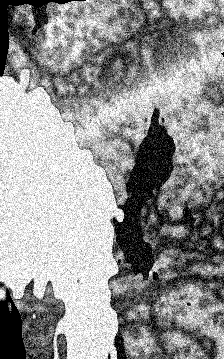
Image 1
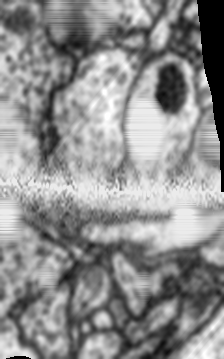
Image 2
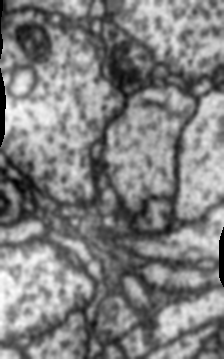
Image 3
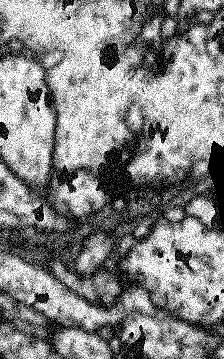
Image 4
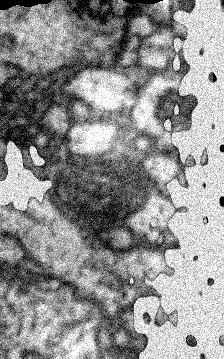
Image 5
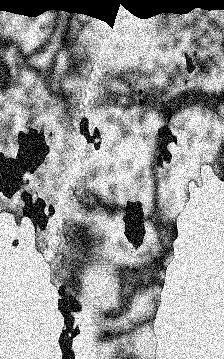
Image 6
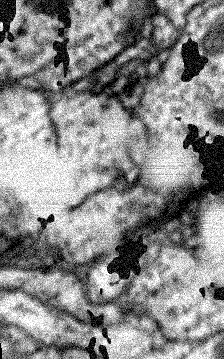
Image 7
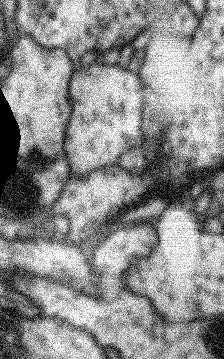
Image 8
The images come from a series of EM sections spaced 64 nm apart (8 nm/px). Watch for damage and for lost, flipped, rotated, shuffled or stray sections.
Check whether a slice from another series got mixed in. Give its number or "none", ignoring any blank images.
5

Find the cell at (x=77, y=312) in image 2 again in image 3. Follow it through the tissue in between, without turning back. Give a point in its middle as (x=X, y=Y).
(x=114, y=318)

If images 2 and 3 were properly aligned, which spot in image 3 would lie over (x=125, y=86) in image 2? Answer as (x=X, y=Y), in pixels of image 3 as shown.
(x=179, y=125)

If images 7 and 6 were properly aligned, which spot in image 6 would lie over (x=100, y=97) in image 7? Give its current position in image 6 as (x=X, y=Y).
(x=113, y=105)

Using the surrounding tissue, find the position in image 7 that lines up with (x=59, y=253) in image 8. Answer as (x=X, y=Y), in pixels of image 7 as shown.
(x=56, y=278)

